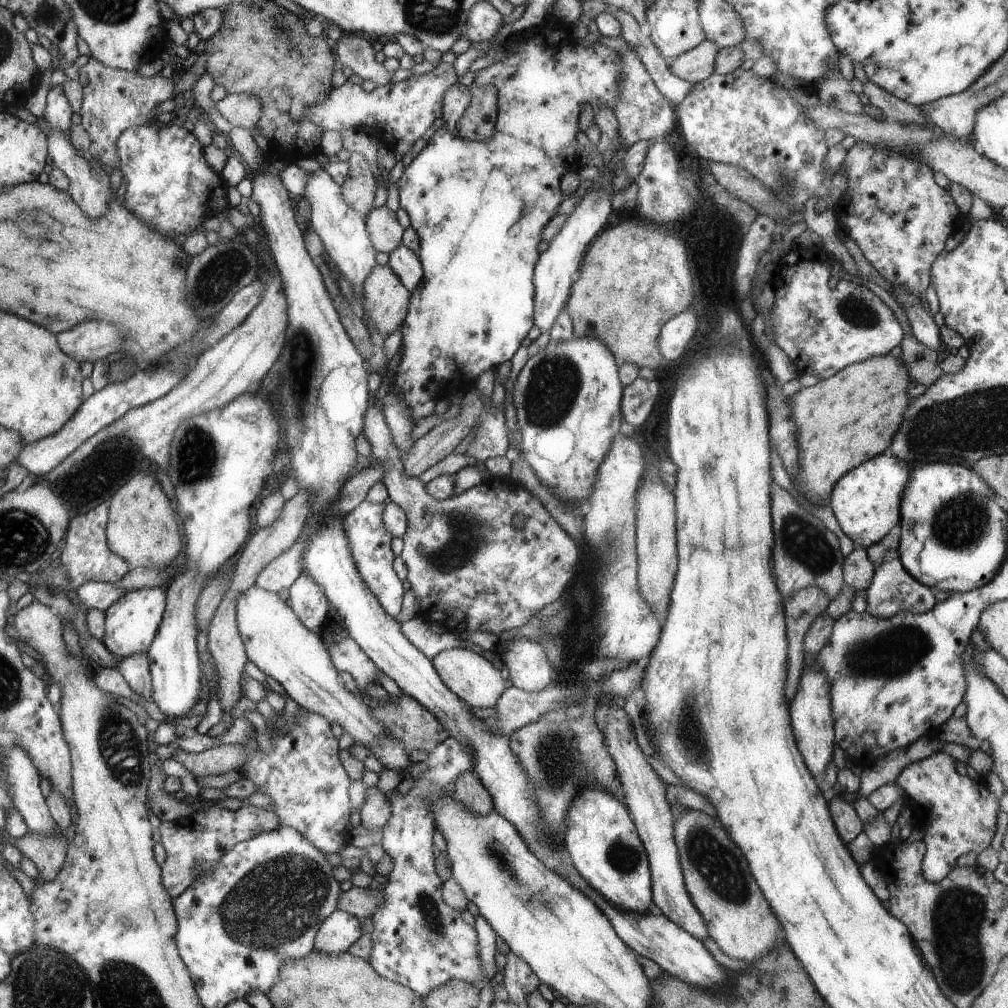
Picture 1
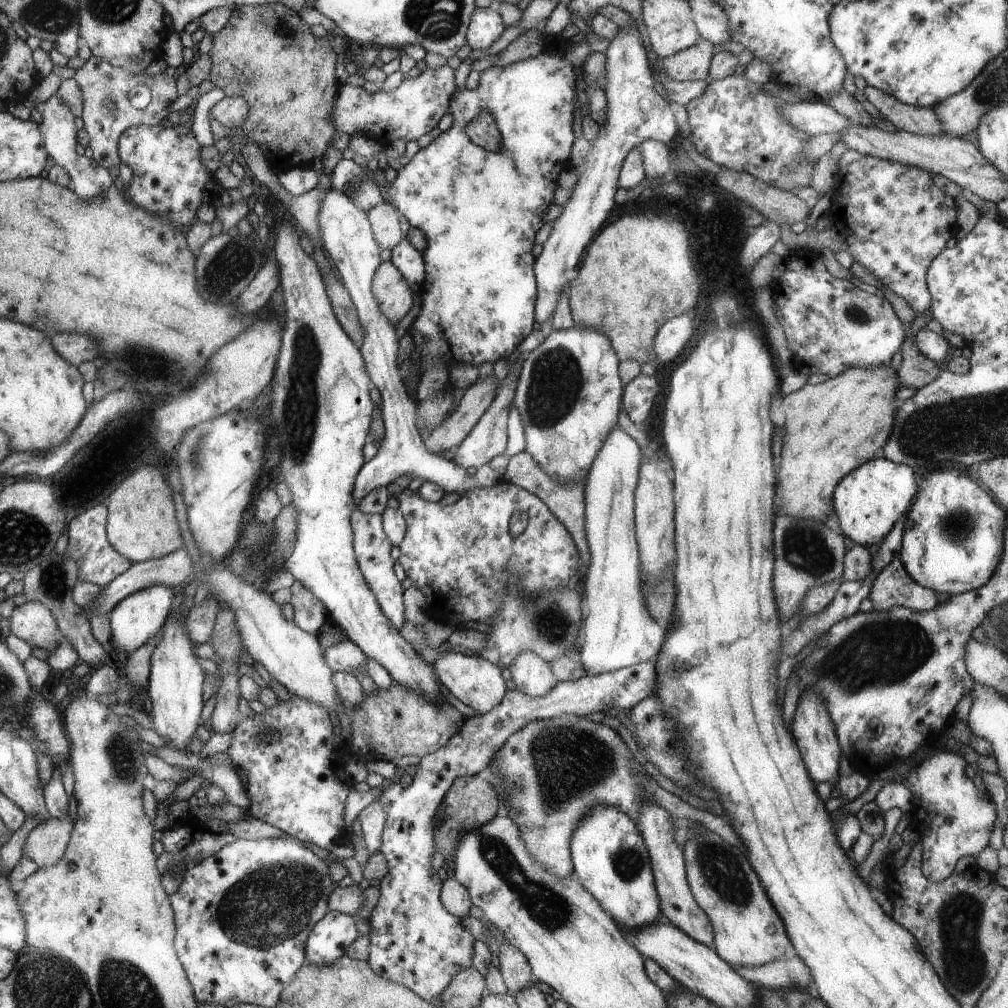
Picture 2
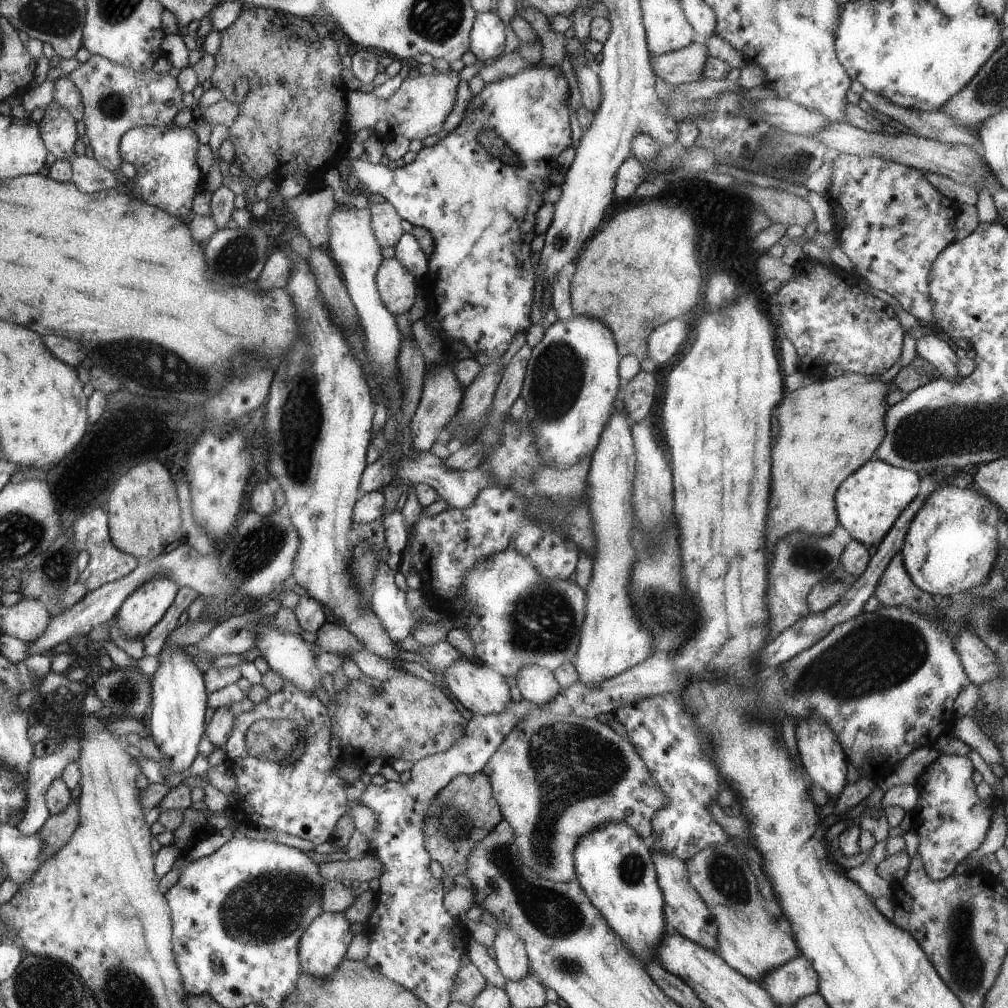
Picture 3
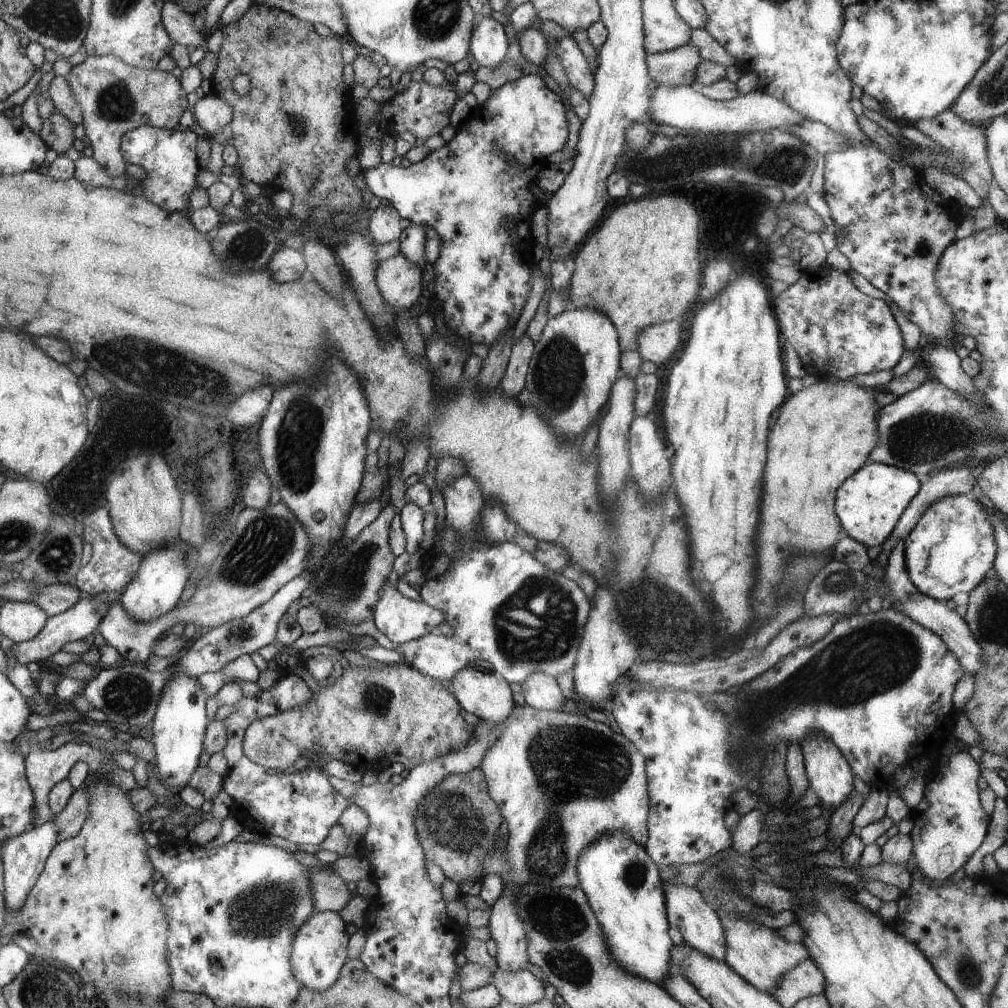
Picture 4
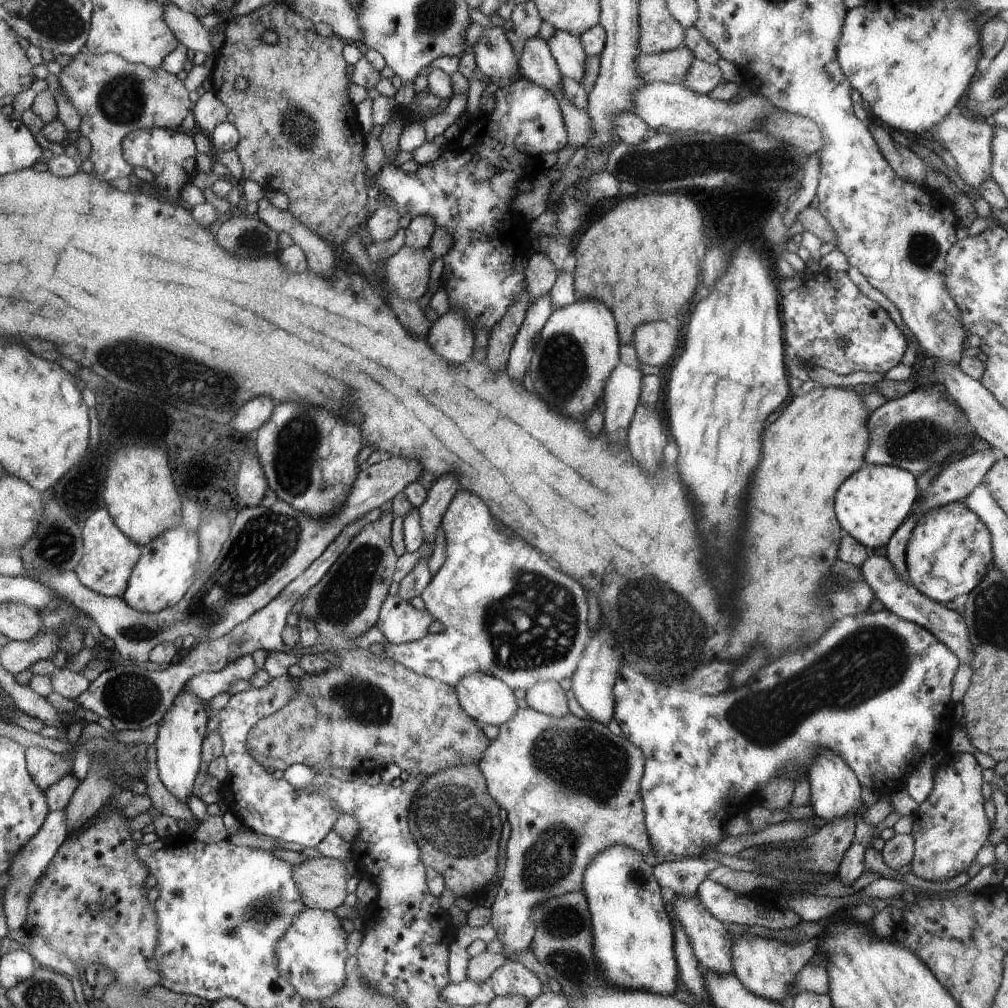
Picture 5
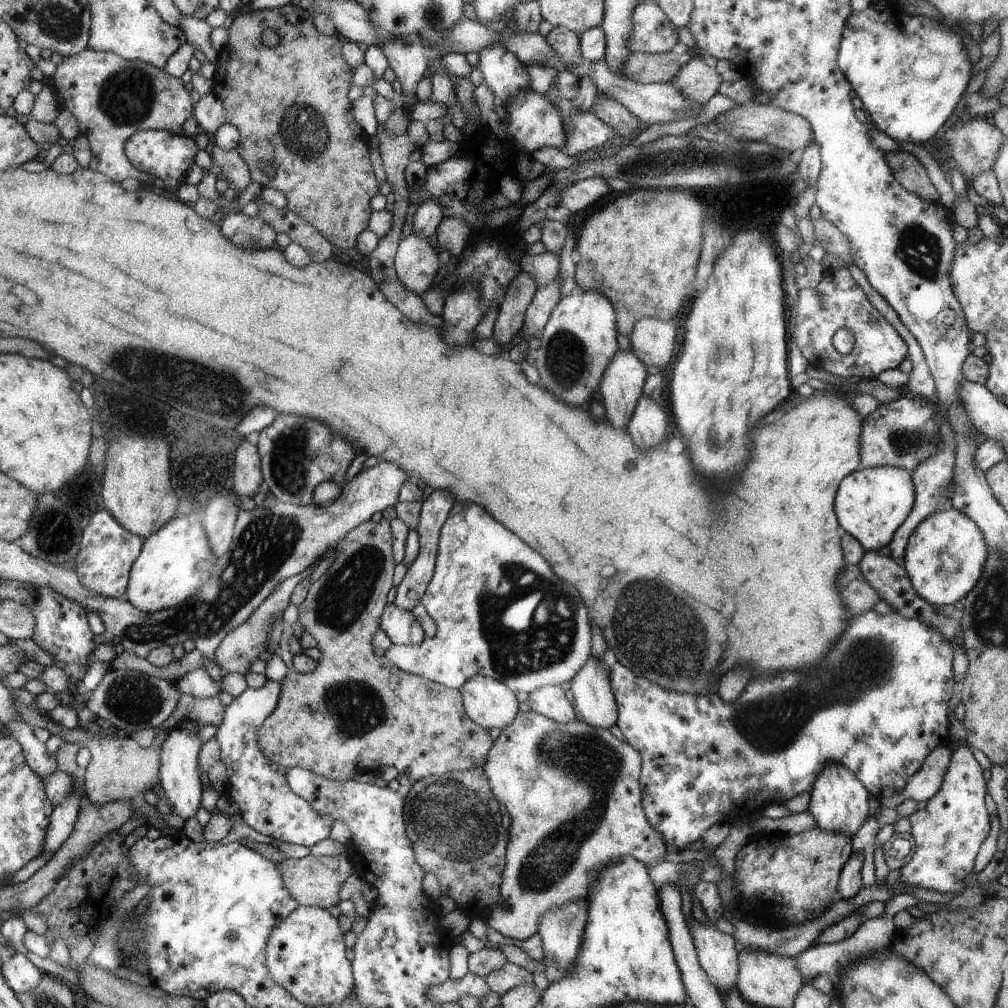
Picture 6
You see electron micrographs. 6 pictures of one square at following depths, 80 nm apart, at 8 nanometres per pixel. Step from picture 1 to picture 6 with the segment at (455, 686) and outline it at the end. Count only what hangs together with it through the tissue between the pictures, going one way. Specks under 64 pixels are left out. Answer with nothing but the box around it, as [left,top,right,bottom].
[461,675,520,729]

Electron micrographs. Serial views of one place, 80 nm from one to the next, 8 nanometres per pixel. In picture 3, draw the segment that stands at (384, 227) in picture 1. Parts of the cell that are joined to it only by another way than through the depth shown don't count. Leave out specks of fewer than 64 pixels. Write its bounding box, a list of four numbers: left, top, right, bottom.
[368,200,403,248]

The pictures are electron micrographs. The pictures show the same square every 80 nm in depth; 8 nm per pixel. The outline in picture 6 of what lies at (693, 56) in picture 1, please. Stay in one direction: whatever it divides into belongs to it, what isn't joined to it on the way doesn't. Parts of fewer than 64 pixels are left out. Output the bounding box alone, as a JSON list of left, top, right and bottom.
[622,50,693,83]

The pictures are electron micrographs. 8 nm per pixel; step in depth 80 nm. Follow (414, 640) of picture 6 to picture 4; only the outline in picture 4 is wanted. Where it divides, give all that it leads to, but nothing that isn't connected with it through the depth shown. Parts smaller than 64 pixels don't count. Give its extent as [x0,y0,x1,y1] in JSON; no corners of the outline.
[372,579,445,645]

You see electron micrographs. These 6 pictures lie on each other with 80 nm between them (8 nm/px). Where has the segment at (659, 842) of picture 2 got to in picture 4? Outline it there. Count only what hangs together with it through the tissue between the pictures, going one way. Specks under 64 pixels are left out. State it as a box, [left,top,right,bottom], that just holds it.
[664,881,727,961]

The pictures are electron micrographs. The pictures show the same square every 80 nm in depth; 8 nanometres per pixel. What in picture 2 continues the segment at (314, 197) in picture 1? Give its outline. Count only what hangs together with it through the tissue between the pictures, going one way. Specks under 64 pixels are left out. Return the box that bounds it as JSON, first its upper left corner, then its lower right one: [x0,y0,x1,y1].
[318,188,503,504]

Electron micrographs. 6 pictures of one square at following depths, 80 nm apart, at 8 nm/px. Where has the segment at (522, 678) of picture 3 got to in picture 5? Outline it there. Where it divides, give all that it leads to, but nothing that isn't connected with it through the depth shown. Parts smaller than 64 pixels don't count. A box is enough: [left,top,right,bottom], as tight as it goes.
[526,681,570,717]

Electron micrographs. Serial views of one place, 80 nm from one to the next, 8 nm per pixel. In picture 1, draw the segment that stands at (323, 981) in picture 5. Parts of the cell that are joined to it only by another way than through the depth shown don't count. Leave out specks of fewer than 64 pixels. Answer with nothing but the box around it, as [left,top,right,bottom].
[316,909,361,954]

